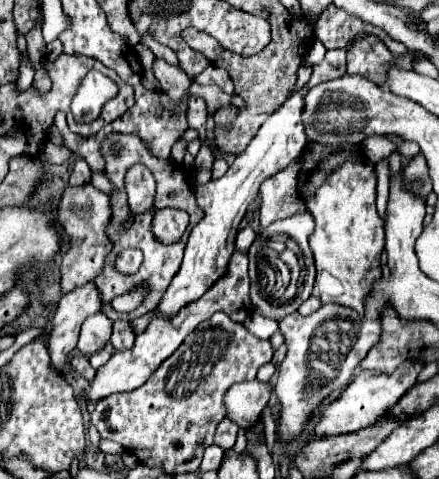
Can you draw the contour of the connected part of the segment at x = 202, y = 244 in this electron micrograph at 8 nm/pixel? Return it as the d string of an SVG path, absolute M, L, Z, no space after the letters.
M328 50L326 58L320 64L314 64L312 80L304 86L304 90L290 96L286 100L286 104L282 108L278 108L278 112L274 112L270 116L270 120L266 120L262 124L262 128L258 130L258 134L254 136L250 146L242 154L236 156L236 160L232 162L228 172L218 180L210 180L208 184L194 188L198 206L204 210L204 218L192 228L182 266L180 266L178 274L172 278L160 304L156 306L154 318L174 318L186 304L198 300L214 282L218 282L220 276L226 276L230 256L234 254L234 240L236 240L240 222L242 222L250 202L256 198L262 180L270 178L278 170L286 168L306 148L306 134L304 134L304 126L302 126L302 106L304 106L302 98L304 98L306 90L314 84L334 80L344 74L346 74L346 50Z

